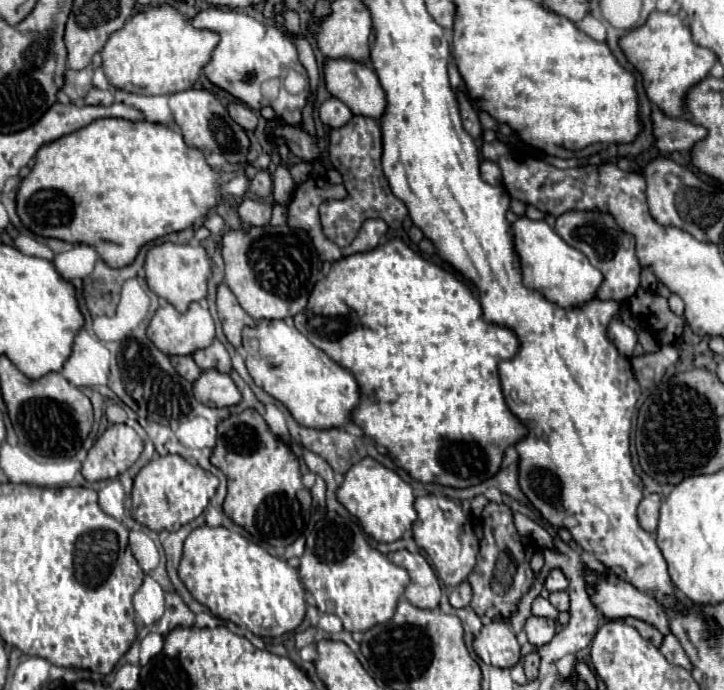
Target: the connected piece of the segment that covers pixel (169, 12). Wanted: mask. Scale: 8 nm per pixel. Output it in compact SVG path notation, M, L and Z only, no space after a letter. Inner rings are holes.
M163 3L133 15L123 29L109 37L101 51L103 71L115 89L141 95L171 95L189 89L201 77L217 43L219 35L215 31L195 29L187 15Z

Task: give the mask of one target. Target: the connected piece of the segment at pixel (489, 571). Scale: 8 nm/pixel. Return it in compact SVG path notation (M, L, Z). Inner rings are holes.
M489 503L483 509L483 539L481 551L477 555L477 565L467 579L473 587L471 609L483 619L509 619L521 601L521 597L535 583L535 573L531 571L521 535L513 525L513 511L507 505Z

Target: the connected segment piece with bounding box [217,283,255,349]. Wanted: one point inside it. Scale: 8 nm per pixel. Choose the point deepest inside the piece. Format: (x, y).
(233, 318)

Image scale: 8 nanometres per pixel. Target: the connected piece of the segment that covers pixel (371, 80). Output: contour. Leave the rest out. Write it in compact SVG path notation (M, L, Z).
M331 59L325 65L325 83L333 97L343 101L353 115L381 119L387 97L371 65L349 59Z

